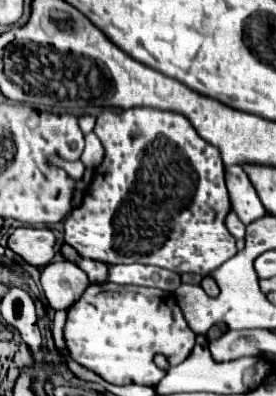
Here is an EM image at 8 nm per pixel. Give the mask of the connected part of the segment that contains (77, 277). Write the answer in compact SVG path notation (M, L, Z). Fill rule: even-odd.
M66 259L48 263L42 269L40 283L48 303L56 311L74 305L74 301L78 301L78 297L82 297L82 293L90 287L90 279L86 277L86 273L82 273L82 269Z

